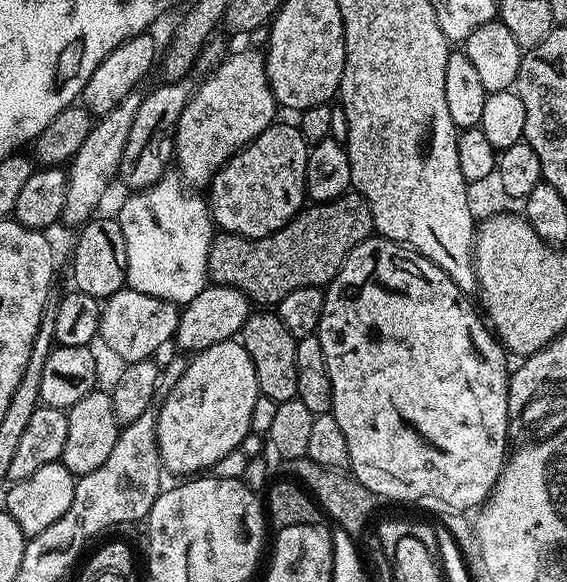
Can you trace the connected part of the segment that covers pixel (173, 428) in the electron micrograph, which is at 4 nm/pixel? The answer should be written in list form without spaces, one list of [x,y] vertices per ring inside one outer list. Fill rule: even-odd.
[[[239,341],[219,342],[199,351],[196,358],[184,370],[184,375],[176,382],[176,387],[163,398],[156,414],[156,451],[160,454],[160,464],[165,471],[180,476],[196,476],[213,469],[216,462],[227,453],[241,449],[244,437],[249,437],[252,425],[250,412],[254,412],[256,399],[261,397],[260,385],[254,372],[254,364]]]

